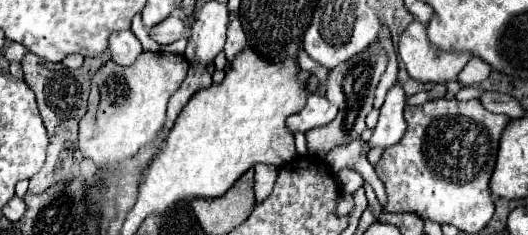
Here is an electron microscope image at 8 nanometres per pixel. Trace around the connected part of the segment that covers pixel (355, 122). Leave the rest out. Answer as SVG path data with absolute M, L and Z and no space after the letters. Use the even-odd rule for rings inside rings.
M372 43L370 51L364 51L362 55L356 55L354 59L342 63L342 67L338 67L338 71L328 73L328 95L326 97L330 97L334 101L334 105L340 107L340 111L338 111L338 115L332 123L306 133L310 155L316 155L316 157L324 159L328 155L328 151L332 151L334 147L360 139L360 135L368 129L364 119L374 109L374 105L372 105L374 89L376 89L384 69L386 69L386 55L384 55L384 51L380 51L378 43Z

